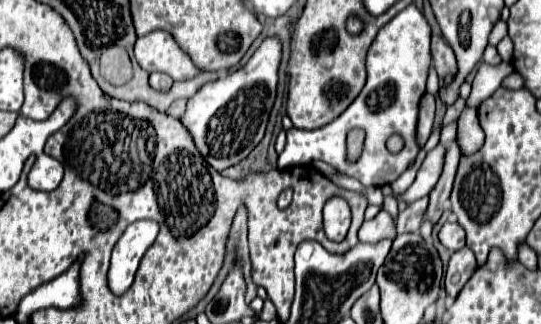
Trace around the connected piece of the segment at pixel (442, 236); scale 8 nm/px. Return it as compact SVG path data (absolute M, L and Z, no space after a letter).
M447 221L441 231L439 231L439 241L449 249L449 251L457 251L461 247L465 247L465 231L459 223L455 221Z

